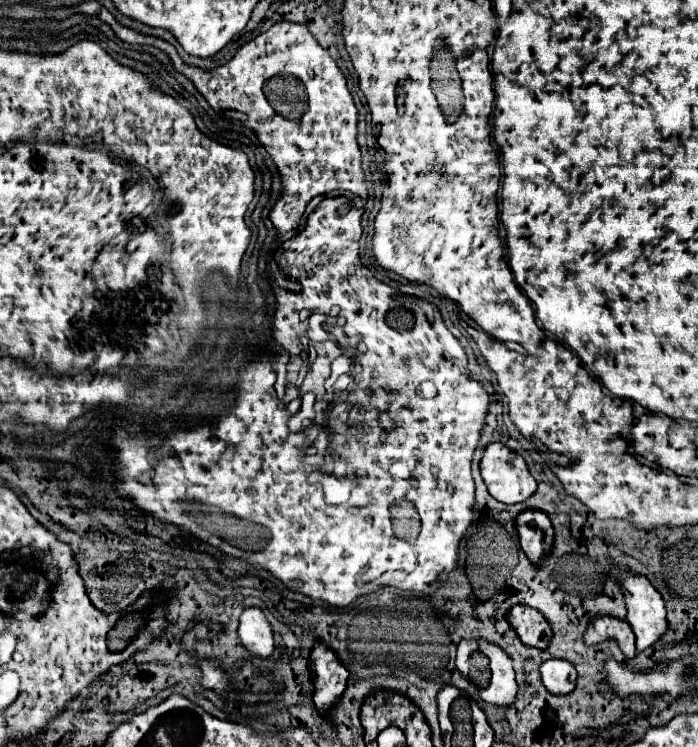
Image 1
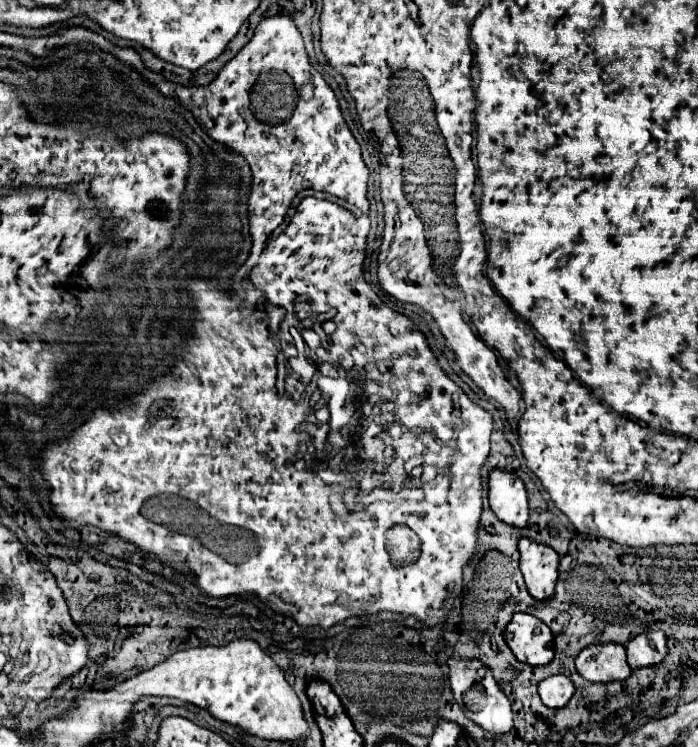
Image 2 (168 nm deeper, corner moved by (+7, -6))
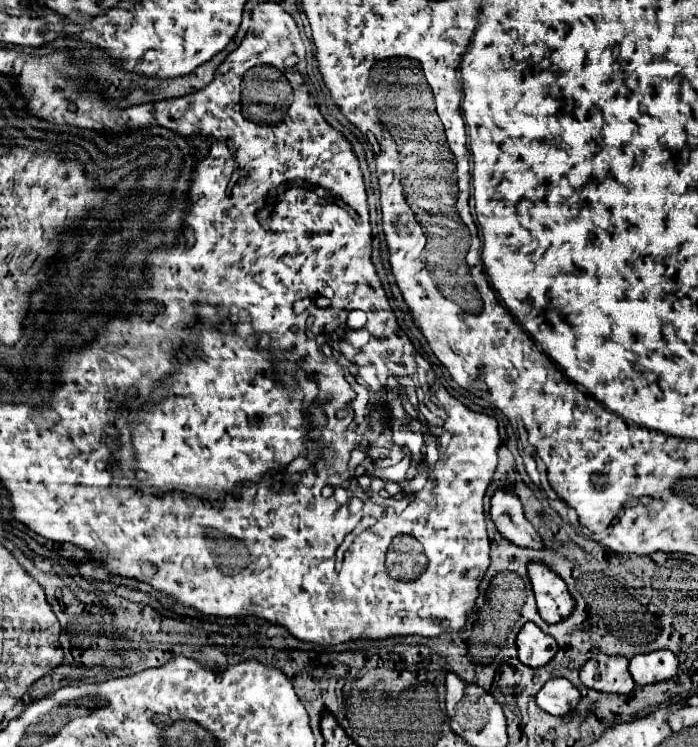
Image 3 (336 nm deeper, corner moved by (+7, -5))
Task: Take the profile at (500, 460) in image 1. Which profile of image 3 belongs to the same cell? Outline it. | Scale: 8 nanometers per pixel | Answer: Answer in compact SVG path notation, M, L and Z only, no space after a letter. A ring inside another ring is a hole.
M496 489L496 493L492 495L490 517L502 537L510 539L512 543L534 549L542 547L542 539L532 527L532 523L524 517L522 503L514 491Z

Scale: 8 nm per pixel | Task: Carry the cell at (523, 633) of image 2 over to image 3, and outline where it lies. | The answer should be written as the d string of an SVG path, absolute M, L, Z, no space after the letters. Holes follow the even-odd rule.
M526 623L518 631L516 645L518 645L518 659L528 667L542 667L542 665L550 663L558 651L556 639L546 635L534 623Z

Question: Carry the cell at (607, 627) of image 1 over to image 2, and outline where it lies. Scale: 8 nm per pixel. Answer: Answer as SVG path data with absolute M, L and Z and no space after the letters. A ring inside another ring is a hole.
M596 644L584 648L576 658L576 670L582 678L598 684L626 680L632 674L626 664L626 648L620 644Z

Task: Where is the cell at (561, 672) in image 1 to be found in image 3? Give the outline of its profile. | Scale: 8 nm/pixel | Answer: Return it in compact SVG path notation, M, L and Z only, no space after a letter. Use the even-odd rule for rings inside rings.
M552 677L538 693L536 703L550 715L566 715L580 701L580 691L564 677Z

